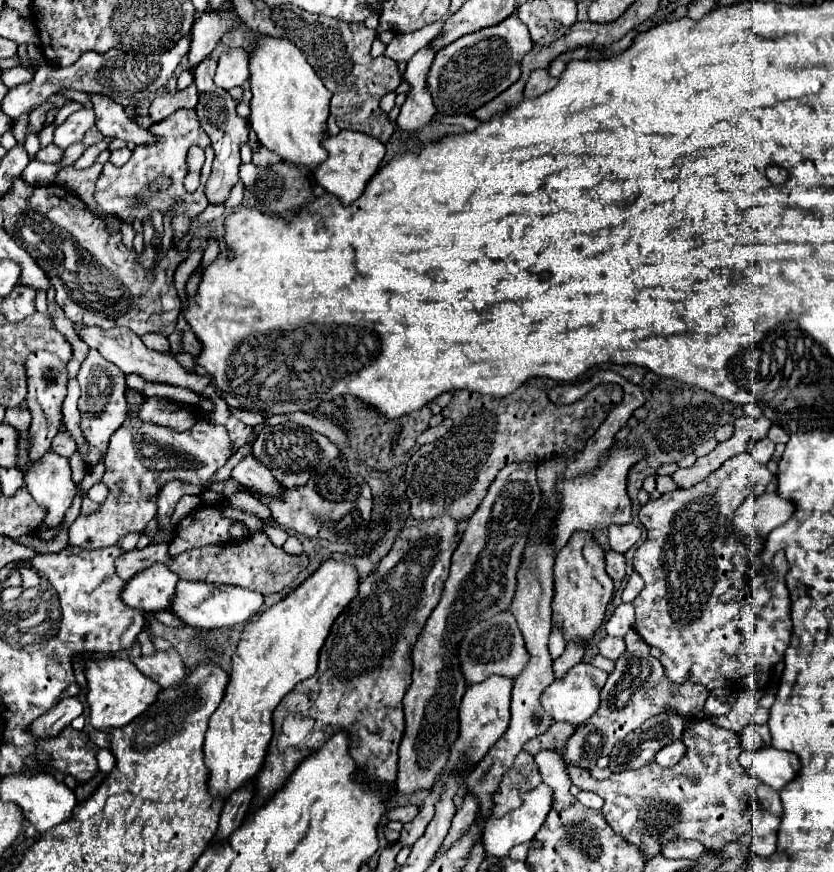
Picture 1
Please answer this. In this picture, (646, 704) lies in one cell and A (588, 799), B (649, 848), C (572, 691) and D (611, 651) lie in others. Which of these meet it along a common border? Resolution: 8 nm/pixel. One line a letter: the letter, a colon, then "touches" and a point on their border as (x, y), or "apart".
A: apart
B: touches (577, 766)
C: touches (598, 704)
D: touches (624, 650)

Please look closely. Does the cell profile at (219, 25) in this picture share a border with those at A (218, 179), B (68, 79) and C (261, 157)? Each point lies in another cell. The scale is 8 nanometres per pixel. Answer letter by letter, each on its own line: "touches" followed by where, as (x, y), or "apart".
A: touches (201, 61)
B: touches (189, 43)
C: apart

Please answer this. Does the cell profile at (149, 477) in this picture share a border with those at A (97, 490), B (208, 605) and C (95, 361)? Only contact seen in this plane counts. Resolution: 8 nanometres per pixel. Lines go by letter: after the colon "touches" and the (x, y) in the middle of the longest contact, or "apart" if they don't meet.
A: touches (108, 491)
B: apart
C: touches (111, 435)

